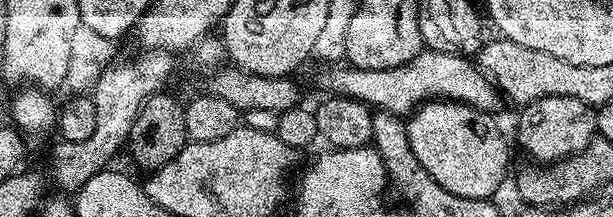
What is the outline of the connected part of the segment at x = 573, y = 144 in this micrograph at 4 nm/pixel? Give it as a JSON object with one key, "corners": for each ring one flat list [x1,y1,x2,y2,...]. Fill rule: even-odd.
{"corners":[[549,95,525,104,518,123,518,143,538,159,573,157,590,143,596,133,596,111,591,104,576,97]]}

